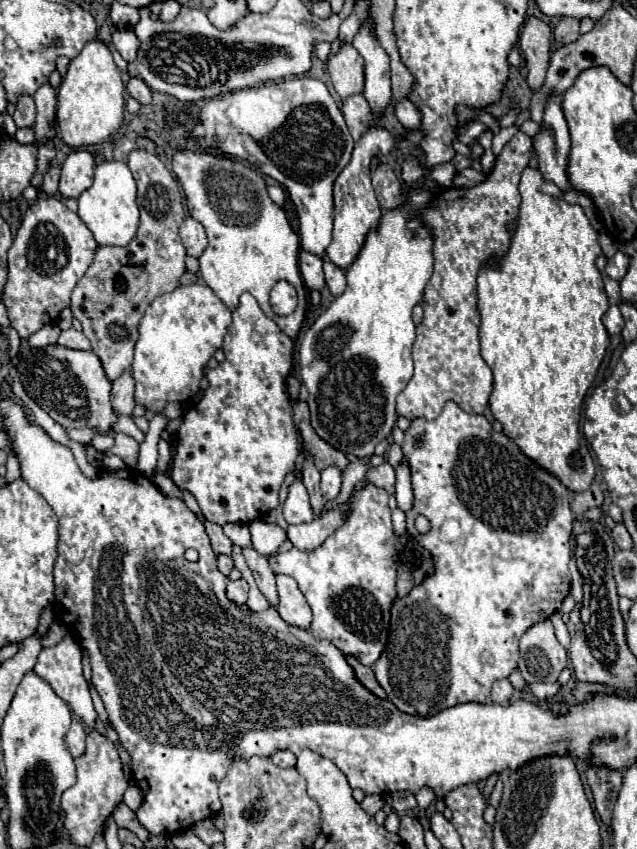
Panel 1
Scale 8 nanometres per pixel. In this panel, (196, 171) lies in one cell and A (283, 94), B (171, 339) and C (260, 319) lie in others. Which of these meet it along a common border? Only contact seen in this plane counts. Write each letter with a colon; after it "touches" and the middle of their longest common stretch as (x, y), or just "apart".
A: touches (233, 156)
B: touches (215, 294)
C: touches (263, 312)

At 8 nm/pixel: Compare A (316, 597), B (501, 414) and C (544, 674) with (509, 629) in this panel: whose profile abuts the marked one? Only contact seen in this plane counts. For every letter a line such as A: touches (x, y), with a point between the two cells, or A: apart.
A: touches (388, 633)
B: touches (536, 463)
C: touches (532, 625)

